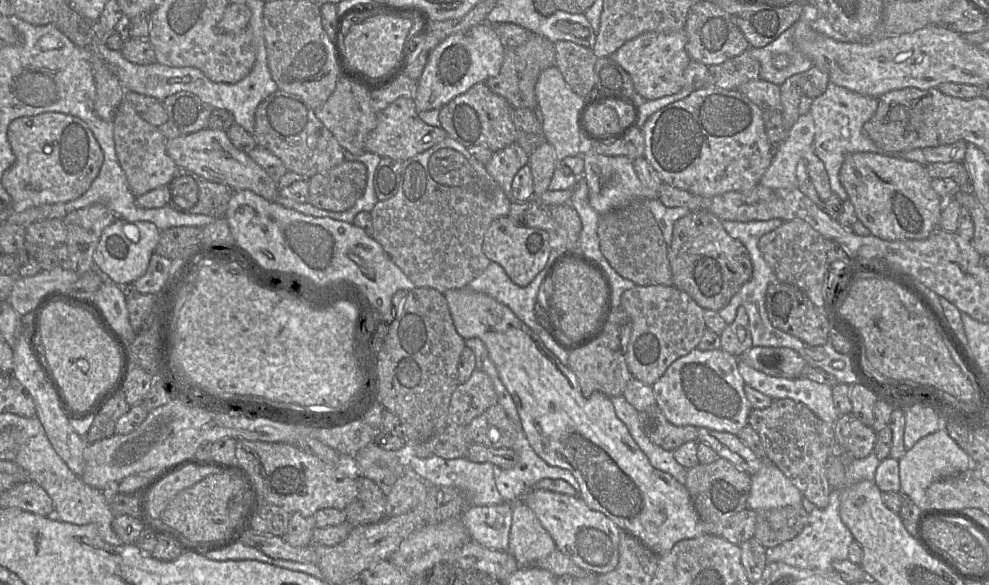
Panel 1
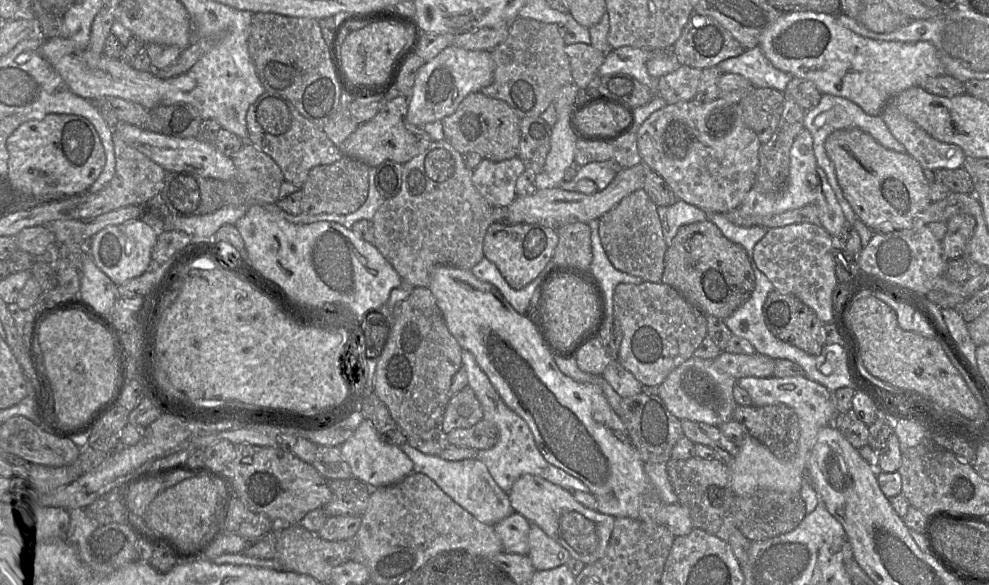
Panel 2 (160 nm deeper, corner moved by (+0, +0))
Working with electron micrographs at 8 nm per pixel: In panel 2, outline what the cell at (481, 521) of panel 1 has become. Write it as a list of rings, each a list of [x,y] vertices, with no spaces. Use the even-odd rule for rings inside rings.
[[[515,512],[493,525],[493,529],[503,546],[503,553],[527,556],[530,522]]]

